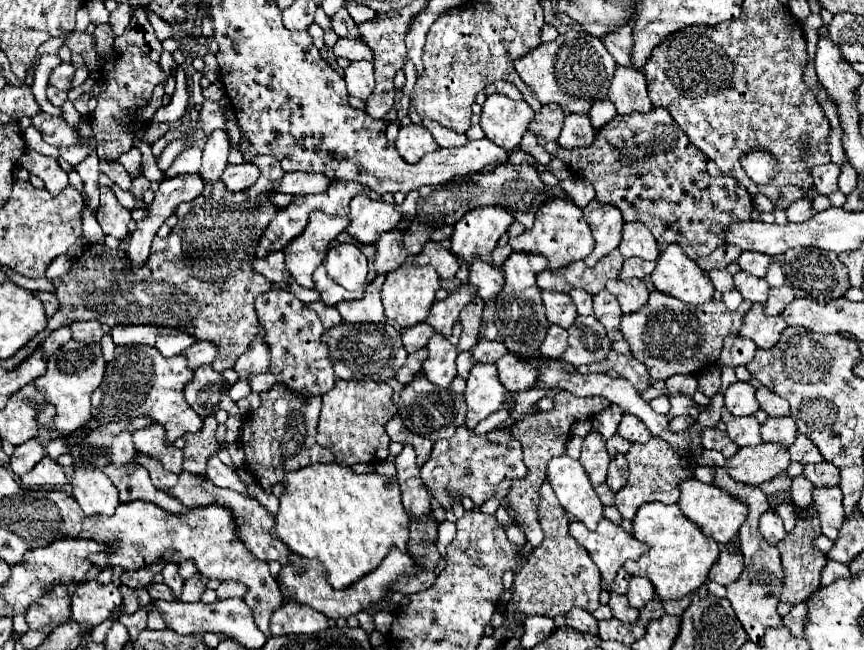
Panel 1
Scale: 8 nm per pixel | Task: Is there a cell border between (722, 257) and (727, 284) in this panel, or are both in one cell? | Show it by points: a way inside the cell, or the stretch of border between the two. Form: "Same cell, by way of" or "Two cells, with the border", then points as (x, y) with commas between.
Two cells, with the border (708, 273), (710, 272), (710, 270), (722, 268), (727, 269)

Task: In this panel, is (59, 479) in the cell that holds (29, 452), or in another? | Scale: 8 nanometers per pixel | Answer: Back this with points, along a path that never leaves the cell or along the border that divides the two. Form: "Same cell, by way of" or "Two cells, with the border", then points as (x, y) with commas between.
Two cells, with the border (18, 478), (30, 472), (47, 455)

